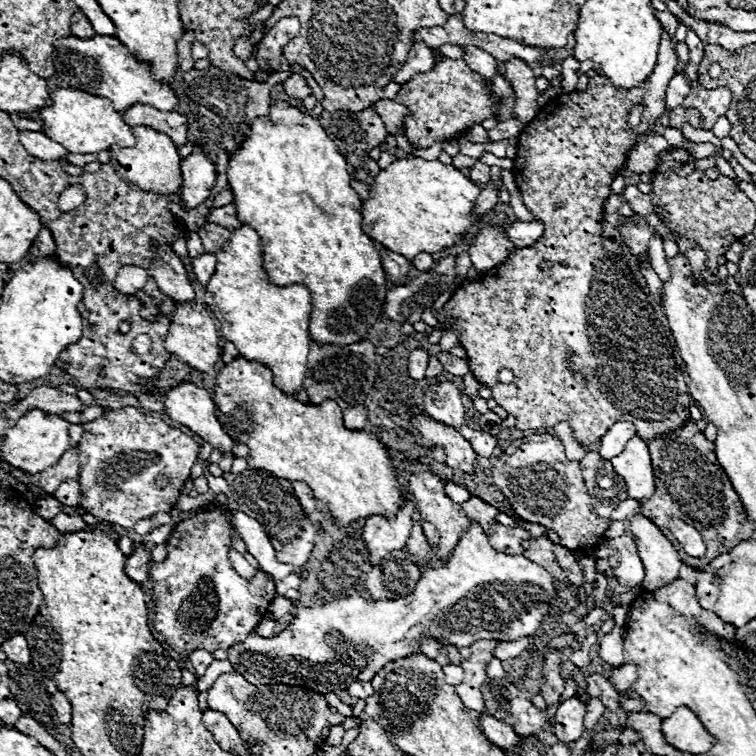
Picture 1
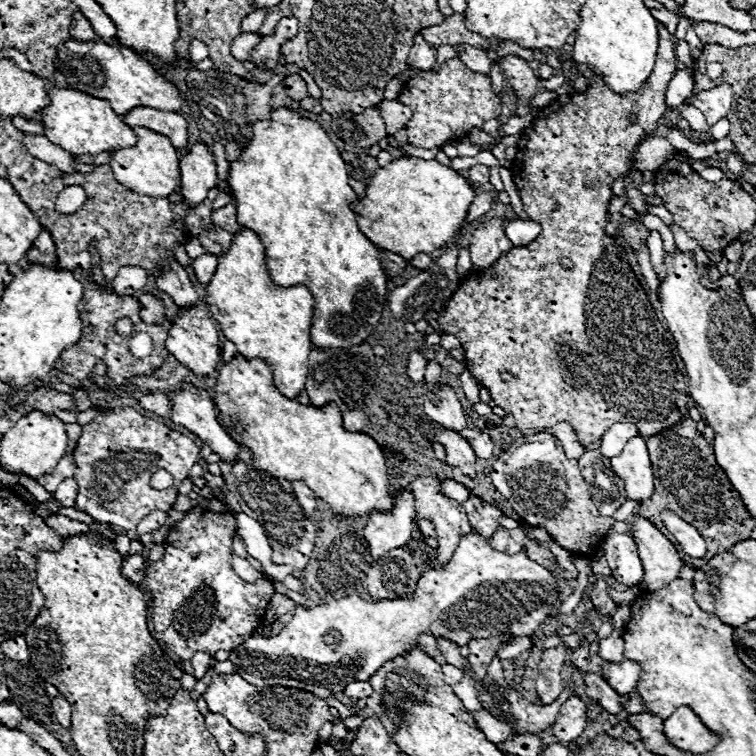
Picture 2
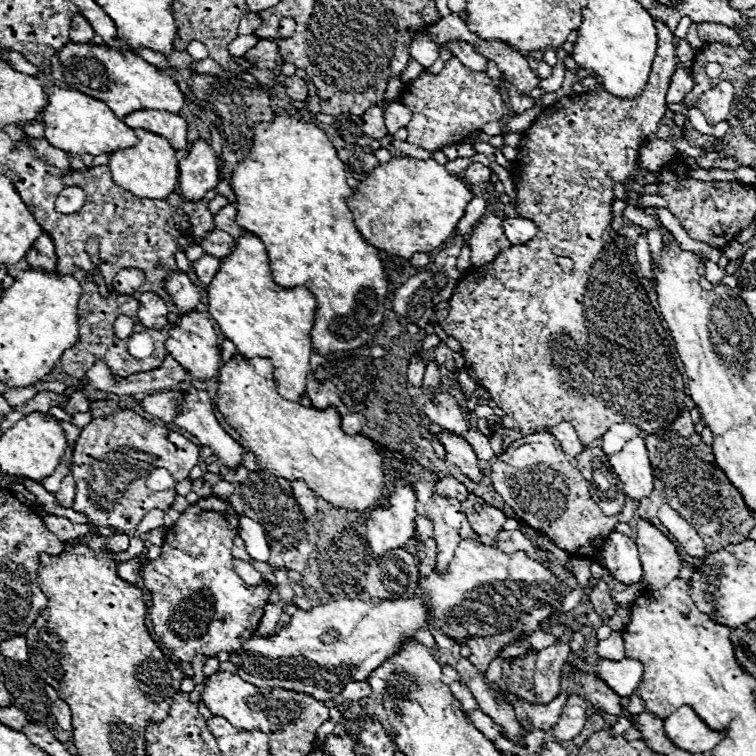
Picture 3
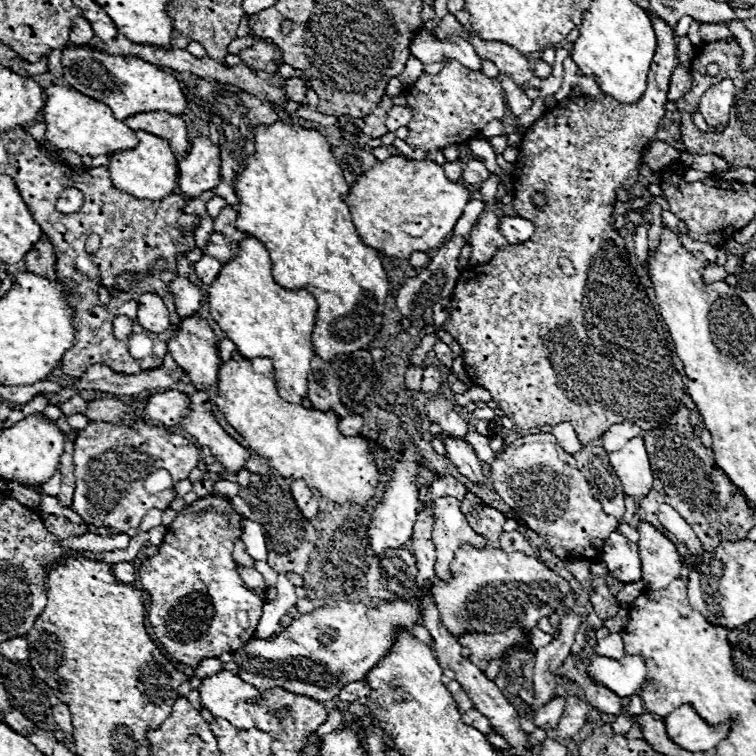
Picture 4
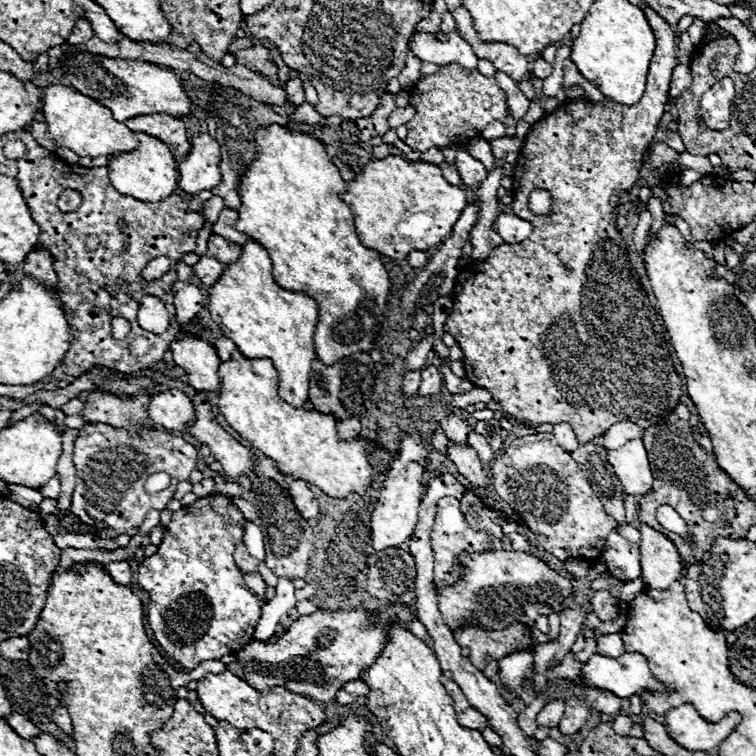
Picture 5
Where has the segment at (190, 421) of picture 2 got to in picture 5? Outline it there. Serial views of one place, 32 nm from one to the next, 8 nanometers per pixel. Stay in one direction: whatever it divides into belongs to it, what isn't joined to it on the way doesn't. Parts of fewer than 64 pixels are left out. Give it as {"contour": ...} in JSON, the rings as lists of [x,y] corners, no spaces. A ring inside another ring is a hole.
{"contour":[[[198,392],[192,400],[196,420],[192,426],[188,426],[188,432],[200,442],[206,444],[212,452],[212,456],[224,466],[224,472],[232,478],[238,478],[242,474],[252,474],[252,462],[256,456],[244,448],[240,442],[236,442],[222,426],[214,420],[208,396],[204,392]]]}

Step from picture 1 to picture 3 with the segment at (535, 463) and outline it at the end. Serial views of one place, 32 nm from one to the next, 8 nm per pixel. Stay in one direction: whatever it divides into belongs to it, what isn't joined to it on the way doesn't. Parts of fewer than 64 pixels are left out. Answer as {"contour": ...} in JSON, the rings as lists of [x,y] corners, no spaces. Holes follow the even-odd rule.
{"contour":[[[536,432],[514,440],[493,460],[491,471],[494,490],[530,528],[546,532],[548,538],[570,556],[594,558],[600,554],[604,538],[614,530],[618,520],[602,514],[590,496],[590,486],[578,470],[576,458],[568,458],[550,432]],[[596,542],[598,552],[586,552],[586,548]]]}

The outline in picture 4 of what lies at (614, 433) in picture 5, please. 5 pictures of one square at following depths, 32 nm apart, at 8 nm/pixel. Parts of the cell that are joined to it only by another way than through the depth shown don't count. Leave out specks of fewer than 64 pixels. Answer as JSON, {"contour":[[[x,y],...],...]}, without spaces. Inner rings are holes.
{"contour":[[[622,422],[622,424],[614,424],[610,426],[610,430],[602,436],[604,438],[604,444],[602,448],[610,454],[610,452],[616,452],[618,448],[622,448],[628,440],[632,440],[634,436],[640,436],[640,428],[632,422]]]}

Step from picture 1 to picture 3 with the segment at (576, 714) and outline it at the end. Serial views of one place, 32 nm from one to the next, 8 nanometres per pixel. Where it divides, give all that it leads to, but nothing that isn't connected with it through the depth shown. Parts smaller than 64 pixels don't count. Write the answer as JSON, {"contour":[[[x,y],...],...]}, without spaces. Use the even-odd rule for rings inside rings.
{"contour":[[[568,696],[566,704],[562,708],[560,720],[552,728],[552,734],[558,740],[572,740],[572,738],[576,738],[584,730],[584,724],[586,724],[586,718],[588,718],[586,712],[588,712],[588,704],[582,698]]]}

